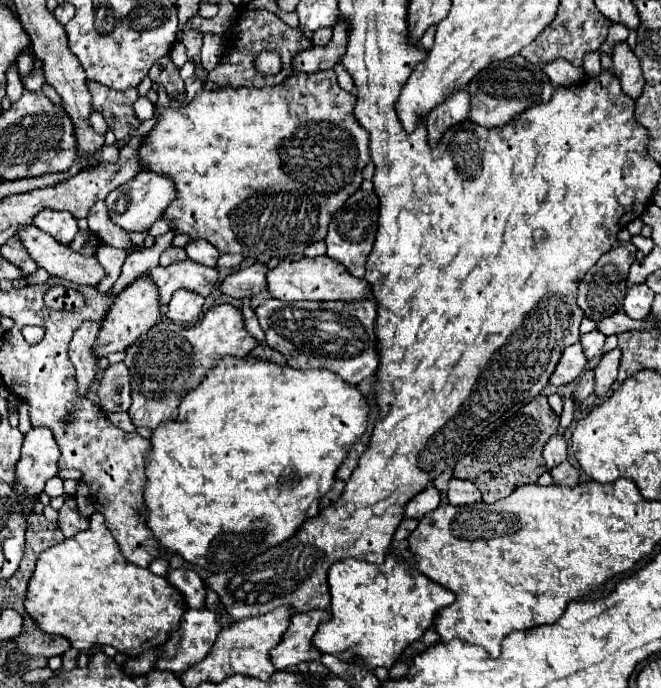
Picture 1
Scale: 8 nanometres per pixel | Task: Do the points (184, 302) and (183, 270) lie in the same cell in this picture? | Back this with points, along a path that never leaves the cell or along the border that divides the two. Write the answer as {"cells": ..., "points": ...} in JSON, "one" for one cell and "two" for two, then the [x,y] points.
{"cells":"two","points":[[164,316],[172,300],[172,295],[180,289],[187,289],[189,292],[197,293],[205,298]]}

